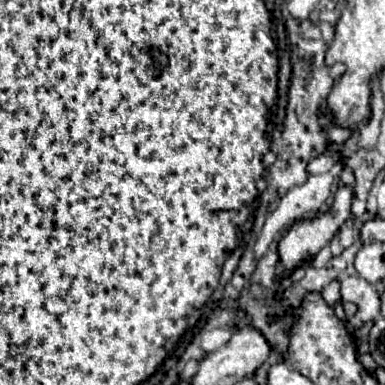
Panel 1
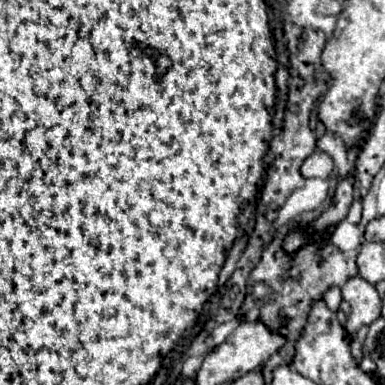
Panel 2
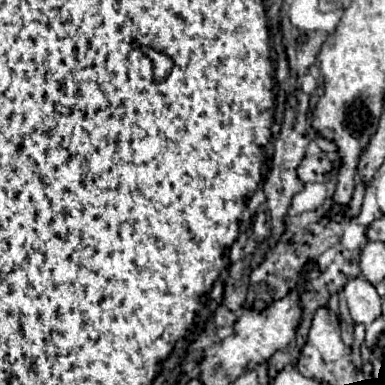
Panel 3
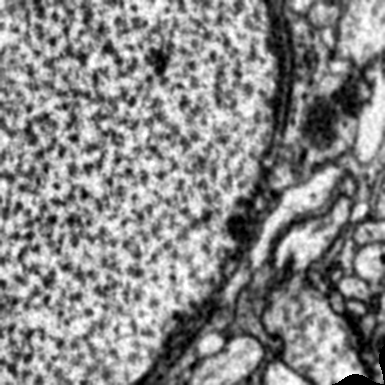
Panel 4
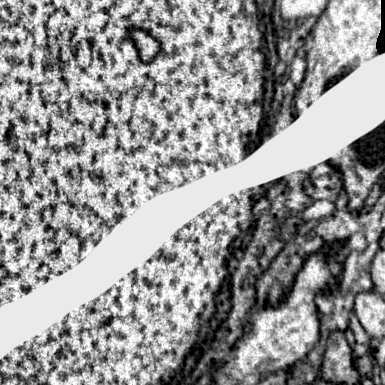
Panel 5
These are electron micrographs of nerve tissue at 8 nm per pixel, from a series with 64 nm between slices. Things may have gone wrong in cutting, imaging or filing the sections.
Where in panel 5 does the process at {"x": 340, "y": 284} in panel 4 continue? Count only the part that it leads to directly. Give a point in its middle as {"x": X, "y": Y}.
{"x": 373, "y": 311}

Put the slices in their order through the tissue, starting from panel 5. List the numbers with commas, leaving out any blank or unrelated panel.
5, 3, 2, 1, 4

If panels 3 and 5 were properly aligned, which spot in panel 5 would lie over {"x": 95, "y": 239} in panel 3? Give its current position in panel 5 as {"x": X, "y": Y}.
{"x": 85, "y": 224}

